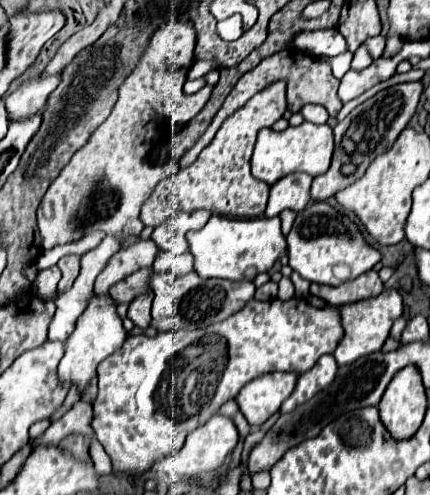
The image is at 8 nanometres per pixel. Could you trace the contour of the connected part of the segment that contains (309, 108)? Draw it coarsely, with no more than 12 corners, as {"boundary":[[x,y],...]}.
{"boundary":[[306,105],[300,111],[312,123],[326,123],[322,105]]}

